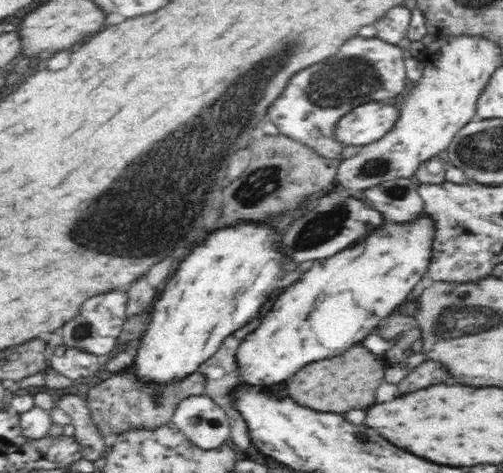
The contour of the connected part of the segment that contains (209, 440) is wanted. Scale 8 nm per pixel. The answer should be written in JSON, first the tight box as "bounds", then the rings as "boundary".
{"bounds":[170,394,230,449],"boundary":[[[206,394],[182,399],[176,405],[170,422],[204,449],[212,449],[230,437],[229,417]]]}

